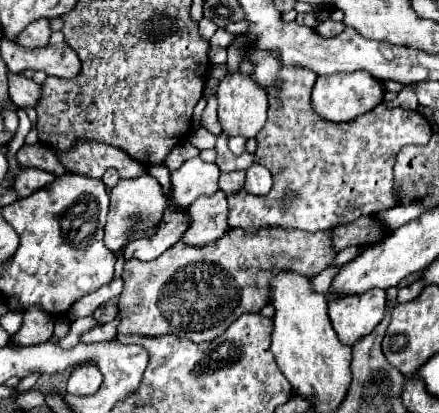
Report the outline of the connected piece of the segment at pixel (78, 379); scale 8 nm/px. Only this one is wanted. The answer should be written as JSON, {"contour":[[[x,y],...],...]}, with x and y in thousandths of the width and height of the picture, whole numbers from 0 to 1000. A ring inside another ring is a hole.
{"contour":[[[178,881],[169,886],[155,915],[155,949],[169,959],[200,959],[214,954],[232,930],[232,901],[219,881]]]}

